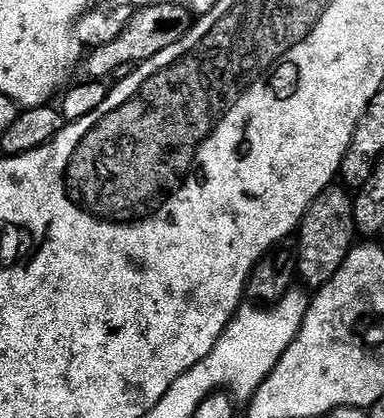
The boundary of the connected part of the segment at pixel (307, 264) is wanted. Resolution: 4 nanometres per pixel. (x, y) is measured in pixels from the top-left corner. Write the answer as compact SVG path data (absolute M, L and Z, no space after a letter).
M341 187L326 189L311 203L299 226L301 242L298 243L297 249L295 248L295 260L300 284L302 281L309 291L322 289L347 259L349 250L355 244L353 233L355 234L355 222L350 194Z

